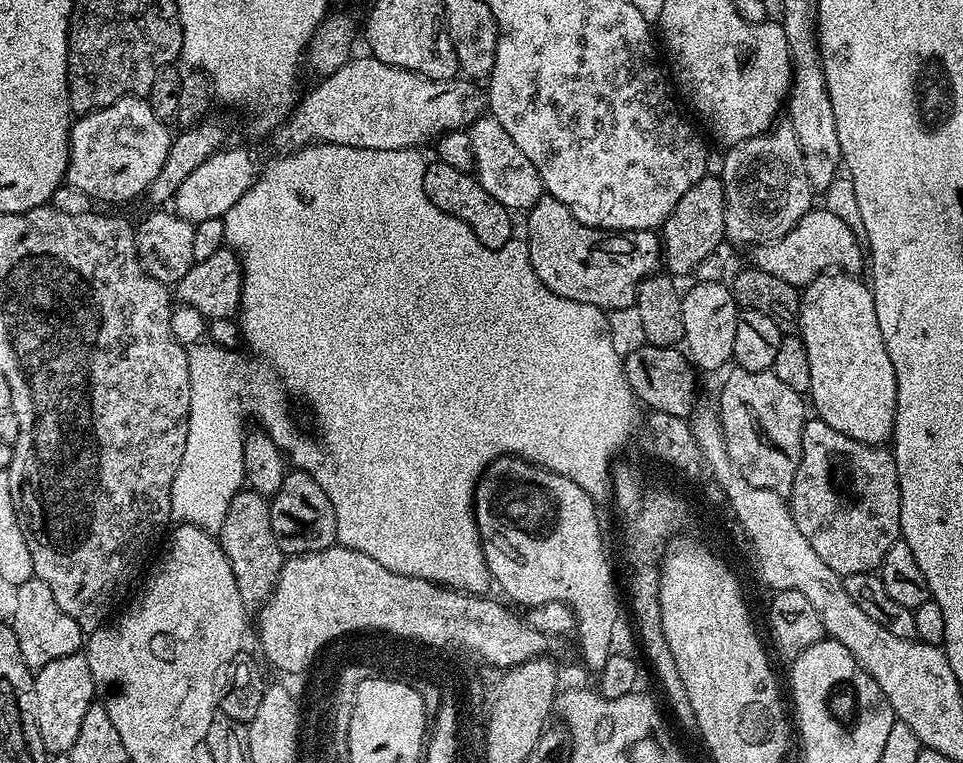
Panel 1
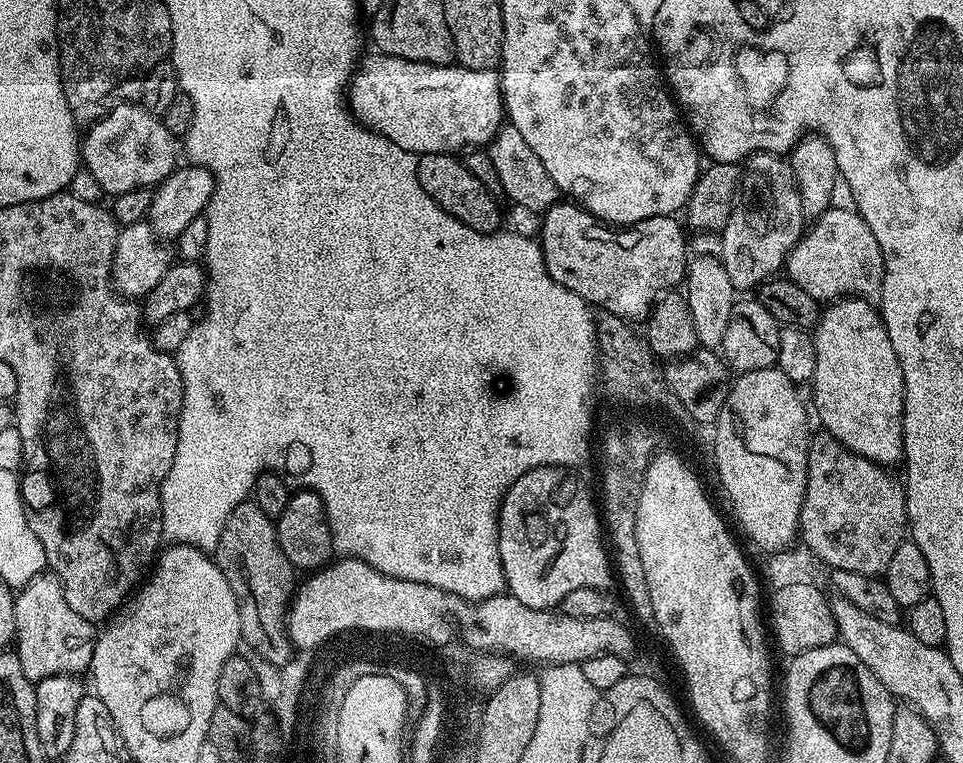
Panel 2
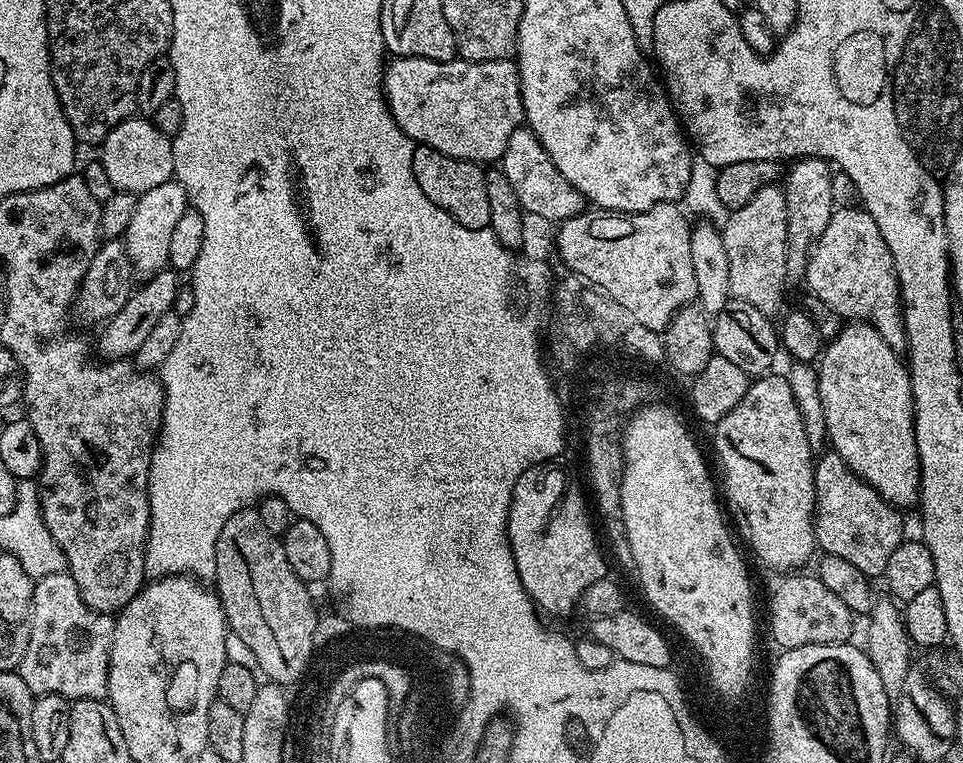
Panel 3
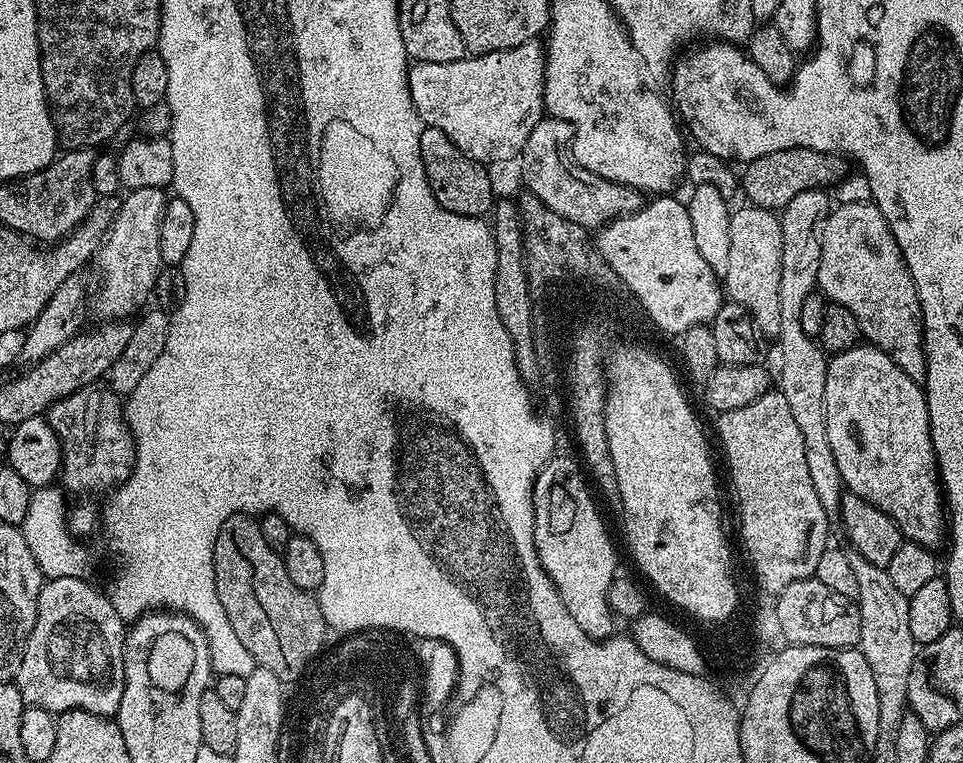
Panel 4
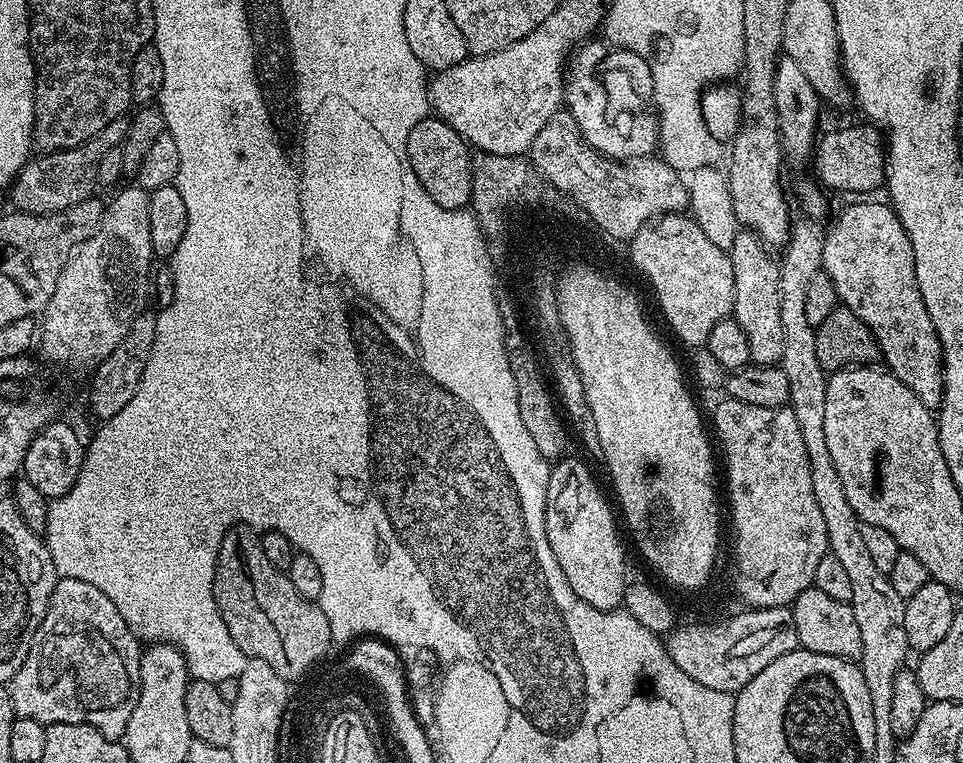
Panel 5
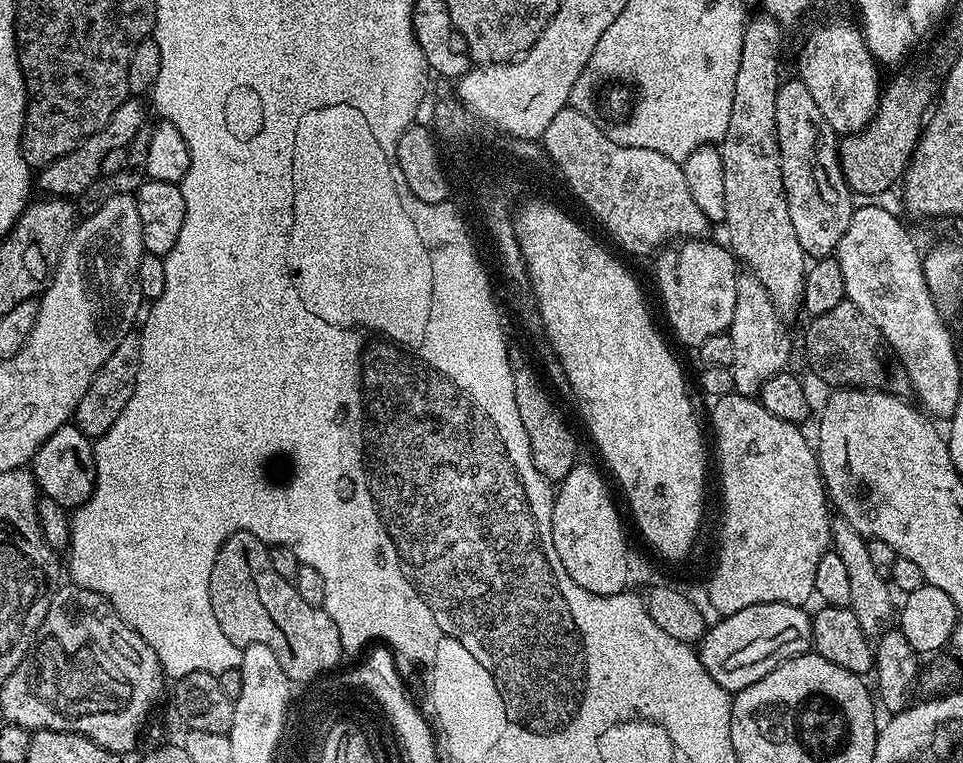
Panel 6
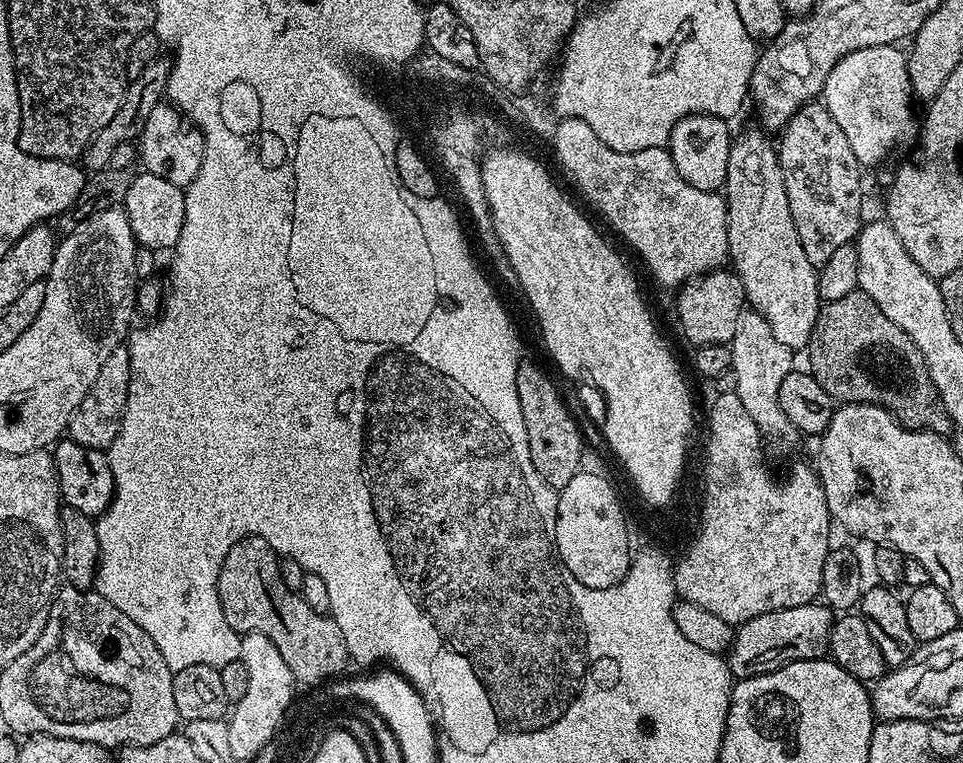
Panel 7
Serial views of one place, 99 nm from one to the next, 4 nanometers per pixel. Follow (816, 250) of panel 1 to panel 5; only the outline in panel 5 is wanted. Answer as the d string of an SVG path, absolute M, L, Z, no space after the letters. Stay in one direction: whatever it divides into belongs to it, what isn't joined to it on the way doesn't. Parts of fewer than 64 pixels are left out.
M850 205L845 207L841 212L841 216L833 222L832 229L827 229L824 237L824 267L822 269L830 278L830 282L834 282L837 301L843 307L849 308L854 314L858 314L858 318L862 318L862 322L866 322L866 326L874 334L876 344L880 348L883 363L886 365L888 371L893 372L903 384L910 386L910 390L914 390L914 394L918 394L920 401L928 408L933 410L939 409L940 400L944 397L944 355L940 349L940 339L934 330L934 322L930 322L930 314L926 314L926 302L922 300L922 294L918 290L918 278L914 270L914 250L910 246L910 238L902 226L902 222L896 217L895 210L890 206Z

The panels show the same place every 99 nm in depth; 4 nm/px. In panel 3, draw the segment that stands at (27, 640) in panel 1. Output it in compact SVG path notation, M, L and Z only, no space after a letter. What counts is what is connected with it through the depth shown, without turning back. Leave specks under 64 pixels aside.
M67 571L46 574L32 585L32 615L28 621L28 645L18 669L26 686L36 696L58 694L68 701L103 700L108 695L108 663L114 638L115 619L107 612L95 612L82 602L78 586Z

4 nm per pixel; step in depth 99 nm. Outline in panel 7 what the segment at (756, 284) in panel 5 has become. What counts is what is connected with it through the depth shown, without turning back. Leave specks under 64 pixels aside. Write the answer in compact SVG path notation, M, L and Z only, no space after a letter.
M745 310L738 318L738 330L734 330L734 338L730 342L732 350L731 372L736 379L738 398L742 398L742 406L746 406L746 414L754 418L754 426L758 426L761 436L769 445L781 444L784 448L792 448L798 439L796 427L786 418L782 406L778 403L778 389L782 386L782 378L794 371L792 364L793 349L782 346L778 338L774 338L774 330L770 330L770 322L762 318L762 314Z

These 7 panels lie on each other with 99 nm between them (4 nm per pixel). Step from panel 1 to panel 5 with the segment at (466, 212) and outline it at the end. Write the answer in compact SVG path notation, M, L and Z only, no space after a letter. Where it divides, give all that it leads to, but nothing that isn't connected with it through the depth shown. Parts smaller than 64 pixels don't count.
M428 115L414 130L406 142L406 154L418 182L446 210L464 210L472 198L472 170L469 145L446 121Z

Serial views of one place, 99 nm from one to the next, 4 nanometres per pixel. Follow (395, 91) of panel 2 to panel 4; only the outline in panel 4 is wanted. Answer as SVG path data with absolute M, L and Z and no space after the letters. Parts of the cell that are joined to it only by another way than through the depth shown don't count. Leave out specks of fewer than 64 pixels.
M539 39L522 46L491 52L485 56L469 55L458 62L416 62L409 67L408 85L414 110L425 126L442 130L458 150L479 164L493 166L503 160L515 161L530 138L530 130L538 126L544 111L544 57L546 48Z

